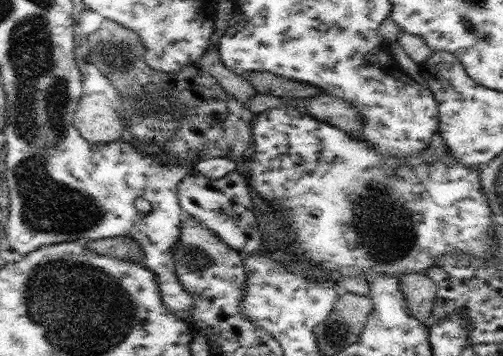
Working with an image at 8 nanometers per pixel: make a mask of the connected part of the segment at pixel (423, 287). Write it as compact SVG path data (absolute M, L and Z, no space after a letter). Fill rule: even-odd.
M426 273L403 274L399 283L409 313L430 326L434 322L432 311L437 297L436 283Z

